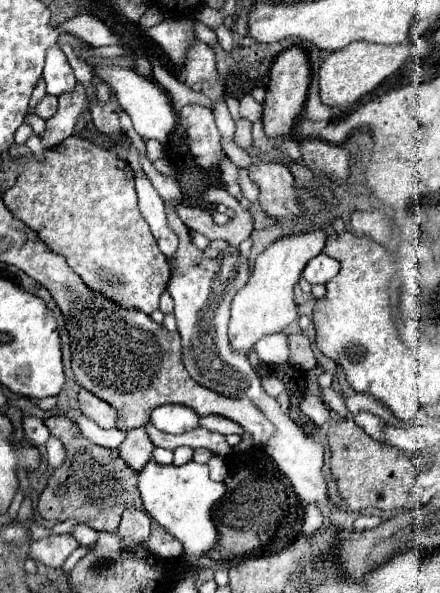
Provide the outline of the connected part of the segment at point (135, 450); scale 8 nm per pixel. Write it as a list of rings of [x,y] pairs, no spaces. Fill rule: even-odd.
[[[134,428],[126,432],[126,440],[120,444],[120,456],[128,466],[134,470],[142,470],[150,460],[154,452],[154,444],[146,432],[146,428]]]

